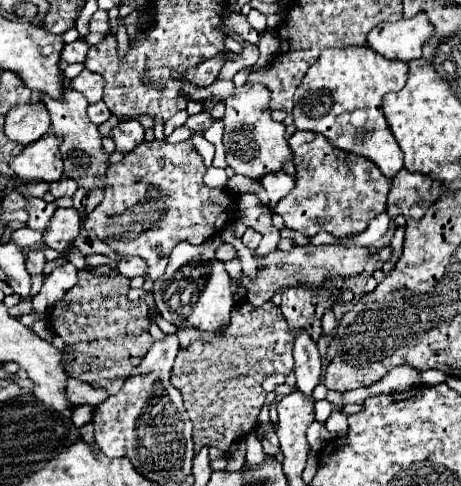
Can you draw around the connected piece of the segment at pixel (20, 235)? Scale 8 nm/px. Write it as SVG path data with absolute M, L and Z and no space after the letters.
M21 227L13 233L11 241L15 241L17 245L21 243L21 247L25 245L33 245L33 243L39 243L43 239L43 233L41 231L35 231L35 229L29 229L29 227Z

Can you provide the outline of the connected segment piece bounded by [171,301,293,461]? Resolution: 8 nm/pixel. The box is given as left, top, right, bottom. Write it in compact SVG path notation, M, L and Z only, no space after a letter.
M271 301L261 307L237 305L231 313L231 325L223 333L205 333L205 343L199 343L199 351L191 349L191 345L181 349L171 371L171 383L183 395L185 409L193 421L195 451L211 447L209 459L215 461L225 457L237 439L251 433L267 397L261 383L267 375L287 376L293 371L291 351L293 335Z

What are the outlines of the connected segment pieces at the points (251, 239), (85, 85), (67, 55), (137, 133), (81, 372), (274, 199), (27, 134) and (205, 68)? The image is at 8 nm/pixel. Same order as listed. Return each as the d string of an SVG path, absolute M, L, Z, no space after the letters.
M247 229L247 231L245 231L245 235L243 235L241 239L243 239L243 245L245 245L245 247L249 247L249 249L253 251L253 249L257 249L257 247L259 247L261 237L263 237L263 235L261 235L261 233L257 233L255 229Z
M83 69L75 79L71 79L71 87L87 97L89 103L97 103L103 99L105 79L89 69Z
M77 39L75 43L69 43L63 47L61 59L67 63L83 63L87 51L89 51L89 43L85 43L83 39Z
M127 119L127 121L121 121L113 131L111 131L111 139L115 141L117 145L117 151L123 151L123 153L129 153L133 151L137 145L143 143L143 127L137 119Z
M79 271L79 283L65 293L61 303L55 305L55 309L49 315L49 323L57 335L61 335L65 341L69 341L69 351L75 355L75 361L69 363L65 369L69 377L87 381L91 387L103 387L111 395L115 395L125 379L129 377L129 371L139 365L139 361L149 351L153 337L149 335L149 319L147 319L147 303L143 299L129 301L129 279L123 275L111 275L111 277L97 277L89 271Z
M279 171L279 173L269 173L261 179L261 185L265 187L269 199L271 199L271 207L275 207L279 203L281 197L285 197L293 185L295 185L295 179L291 175L287 175L285 171Z
M27 103L9 111L5 119L5 135L19 143L29 145L49 131L49 113L43 103Z
M215 55L213 59L201 63L201 67L185 71L185 79L189 79L189 83L195 83L199 87L207 87L217 79L219 71L221 71L221 55Z

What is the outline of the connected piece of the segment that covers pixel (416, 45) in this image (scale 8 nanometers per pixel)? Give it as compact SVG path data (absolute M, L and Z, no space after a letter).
M421 13L397 23L379 23L367 35L367 47L387 59L409 63L421 57L421 45L431 33L433 25L427 21L427 15Z

